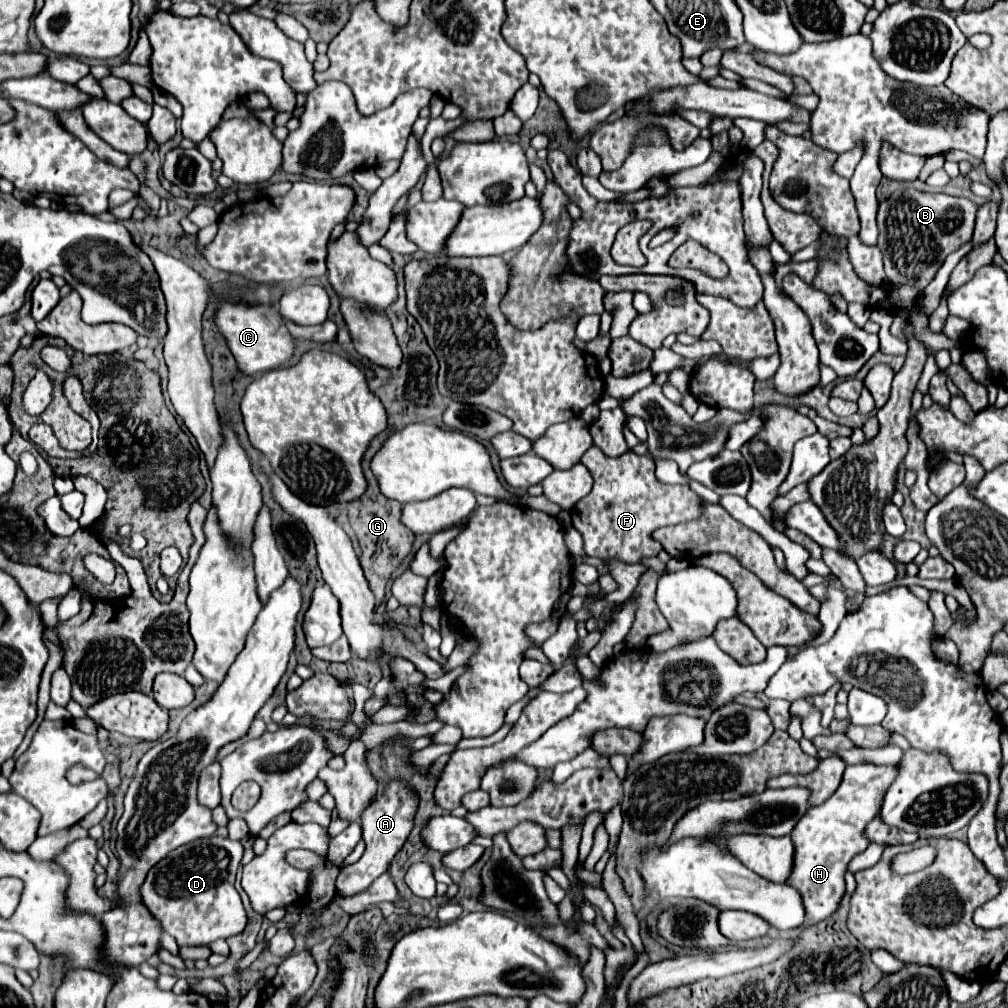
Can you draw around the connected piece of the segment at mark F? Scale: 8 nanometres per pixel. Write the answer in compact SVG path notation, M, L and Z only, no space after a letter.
M592 445L592 449L582 455L580 463L592 473L594 487L574 505L572 523L584 537L584 551L590 557L638 563L642 557L658 555L662 545L652 539L652 533L660 527L692 521L700 517L704 509L702 497L688 485L660 483L654 477L654 461L650 457L640 457L626 451L624 457L612 459Z

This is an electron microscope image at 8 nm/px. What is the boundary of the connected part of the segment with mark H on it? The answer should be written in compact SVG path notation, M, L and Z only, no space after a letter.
M860 763L846 767L844 779L836 793L822 805L810 807L792 831L790 837L794 843L794 867L786 883L798 889L798 893L802 893L808 923L822 921L838 909L840 899L846 891L846 867L852 857L856 857L870 845L868 837L864 837L864 829L868 827L868 821L872 821L878 813L880 801L884 799L884 793L894 781L894 777L896 765L884 767L874 763Z

